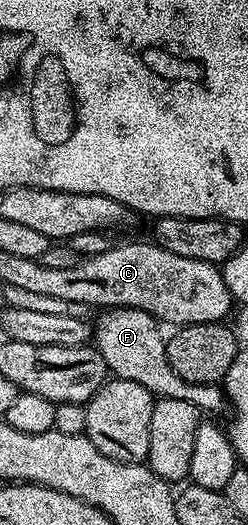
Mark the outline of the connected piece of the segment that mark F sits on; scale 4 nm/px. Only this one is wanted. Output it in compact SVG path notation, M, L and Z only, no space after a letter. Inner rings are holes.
M137 307L109 309L98 315L101 316L97 319L97 327L95 323L95 346L103 357L110 376L135 381L135 385L143 385L143 389L147 389L157 399L187 401L209 417L217 417L213 415L221 415L225 410L226 414L230 410L231 400L225 394L224 386L216 383L192 383L175 373L167 357L166 336L161 336L162 324L152 315Z

